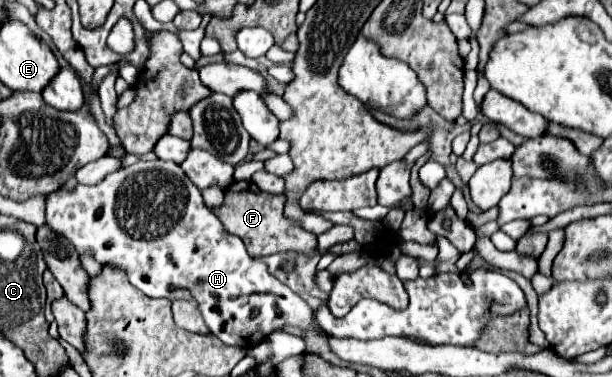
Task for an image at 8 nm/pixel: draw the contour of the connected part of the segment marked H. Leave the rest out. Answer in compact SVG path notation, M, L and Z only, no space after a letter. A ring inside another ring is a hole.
M137 161L135 165L129 165L129 167L123 167L115 173L111 173L109 177L105 177L101 183L97 185L77 185L77 189L73 193L65 191L65 189L59 189L55 193L51 193L47 197L47 225L51 225L53 231L65 235L77 249L77 253L93 253L93 257L101 263L101 265L115 265L119 269L123 269L129 277L129 281L139 289L143 291L145 295L149 297L165 297L169 301L175 301L175 299L195 299L199 303L199 311L205 319L205 325L211 329L211 333L215 333L223 343L227 345L237 345L237 347L255 347L257 341L261 343L267 335L271 335L275 329L279 327L287 327L287 325L295 325L295 327L301 327L301 329L311 329L311 309L309 305L299 297L295 295L287 285L283 285L281 281L277 281L269 271L267 271L267 265L261 261L261 259L253 259L249 257L243 241L239 237L233 237L231 233L225 231L225 227L221 225L221 221L217 219L215 213L211 213L201 197L201 191L195 189L195 185L191 185L191 181L187 181L187 175L183 173L183 169L173 163L173 161Z

